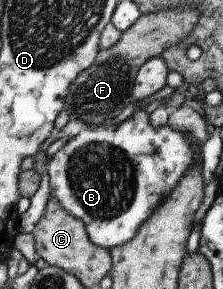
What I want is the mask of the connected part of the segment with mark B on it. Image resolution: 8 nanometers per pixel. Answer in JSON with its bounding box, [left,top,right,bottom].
[46,109,202,250]

